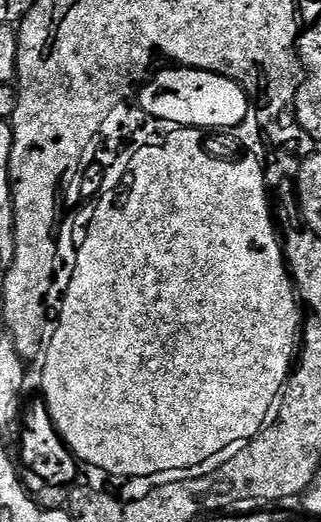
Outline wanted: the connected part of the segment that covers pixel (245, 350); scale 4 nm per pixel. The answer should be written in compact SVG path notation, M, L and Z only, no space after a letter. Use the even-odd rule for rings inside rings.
M195 129L192 133L175 133L175 137L168 139L167 145L135 155L130 163L130 173L127 173L127 182L111 183L107 198L93 199L91 195L91 201L85 205L83 213L85 217L79 221L79 251L83 254L79 258L78 272L71 284L62 324L50 330L41 357L41 397L47 404L48 415L56 431L78 460L103 465L112 473L156 473L214 460L235 445L237 439L247 437L259 428L275 390L283 381L295 328L301 324L301 305L273 220L264 162L259 162L255 153L239 154L239 151L214 146L209 139L199 137Z

